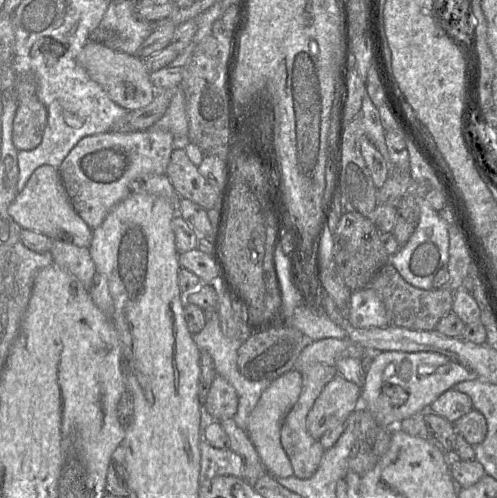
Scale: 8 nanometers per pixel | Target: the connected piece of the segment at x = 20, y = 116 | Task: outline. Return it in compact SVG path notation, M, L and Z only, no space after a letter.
M37 96L18 102L12 131L12 141L18 151L32 150L40 144L47 118L47 109Z

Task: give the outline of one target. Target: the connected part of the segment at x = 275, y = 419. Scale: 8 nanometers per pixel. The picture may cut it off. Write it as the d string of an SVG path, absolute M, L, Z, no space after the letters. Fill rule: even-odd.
M292 369L270 382L261 394L248 418L247 435L253 443L268 474L288 478L294 475L290 460L281 445L281 426L288 412L297 402L301 392L302 377Z

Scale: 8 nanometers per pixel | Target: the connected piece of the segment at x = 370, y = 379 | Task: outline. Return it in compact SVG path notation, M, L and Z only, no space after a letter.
M383 351L376 355L365 374L360 406L366 408L382 428L394 428L404 419L426 412L445 391L477 375L448 357L434 352Z

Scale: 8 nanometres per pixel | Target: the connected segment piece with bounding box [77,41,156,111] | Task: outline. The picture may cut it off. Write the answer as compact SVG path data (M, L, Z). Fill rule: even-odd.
M88 41L79 53L77 61L113 102L128 111L147 106L156 95L156 88L150 80L150 72L144 60L138 56L116 51L102 42Z

